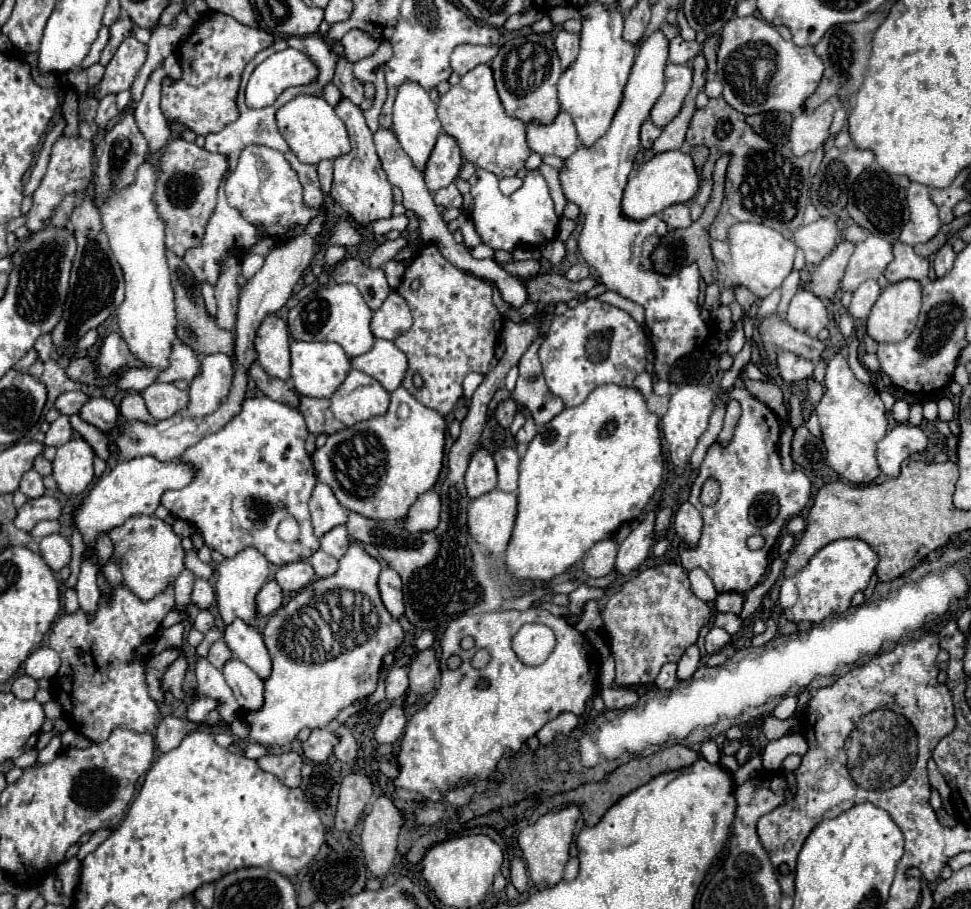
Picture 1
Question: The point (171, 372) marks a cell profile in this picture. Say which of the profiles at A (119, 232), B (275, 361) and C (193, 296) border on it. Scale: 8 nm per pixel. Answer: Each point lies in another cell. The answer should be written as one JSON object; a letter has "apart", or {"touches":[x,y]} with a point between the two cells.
{"A":{"touches":[167,361]},"B":"apart","C":{"touches":[189,347]}}

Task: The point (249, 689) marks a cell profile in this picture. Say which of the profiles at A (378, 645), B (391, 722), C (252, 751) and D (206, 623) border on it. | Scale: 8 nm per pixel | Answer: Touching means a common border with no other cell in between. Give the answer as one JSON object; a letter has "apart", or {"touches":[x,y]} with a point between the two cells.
{"A":{"touches":[262,703]},"B":"apart","C":"apart","D":"apart"}

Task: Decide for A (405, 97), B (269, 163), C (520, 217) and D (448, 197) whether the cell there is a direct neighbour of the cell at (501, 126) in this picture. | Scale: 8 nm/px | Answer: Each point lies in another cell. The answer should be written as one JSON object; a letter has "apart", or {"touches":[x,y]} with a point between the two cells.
{"A":{"touches":[438,117]},"B":"apart","C":{"touches":[489,171]},"D":"apart"}

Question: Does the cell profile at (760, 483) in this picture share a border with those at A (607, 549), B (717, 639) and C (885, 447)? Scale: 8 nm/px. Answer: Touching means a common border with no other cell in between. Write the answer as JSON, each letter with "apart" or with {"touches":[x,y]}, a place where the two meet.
{"A":"apart","B":"apart","C":"apart"}

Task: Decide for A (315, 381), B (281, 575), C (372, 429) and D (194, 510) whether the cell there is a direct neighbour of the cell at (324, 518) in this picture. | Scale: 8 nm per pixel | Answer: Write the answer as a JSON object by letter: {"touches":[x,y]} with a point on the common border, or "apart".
{"A":"apart","B":"apart","C":{"touches":[335,496]},"D":{"touches":[310,513]}}

